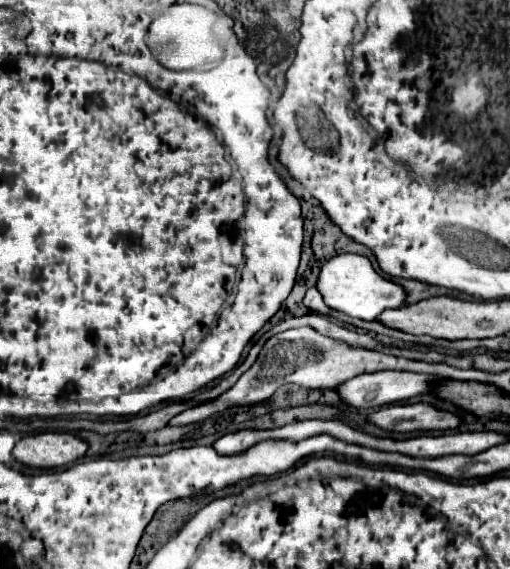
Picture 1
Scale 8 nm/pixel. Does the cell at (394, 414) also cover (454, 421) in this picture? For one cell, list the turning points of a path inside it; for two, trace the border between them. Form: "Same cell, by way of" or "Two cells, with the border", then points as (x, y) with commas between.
Same cell, by way of (410, 412)

